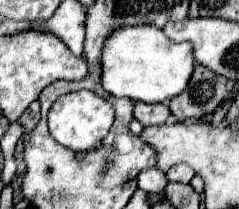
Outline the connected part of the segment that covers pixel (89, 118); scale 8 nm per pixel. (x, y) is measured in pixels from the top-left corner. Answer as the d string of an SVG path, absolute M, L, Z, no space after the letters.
M77 90L77 92L63 94L61 98L55 100L53 108L49 110L49 132L51 132L51 136L59 144L63 144L75 152L95 148L103 140L107 130L111 128L111 122L113 122L111 104L103 98L99 98L95 92L89 92L89 90Z

